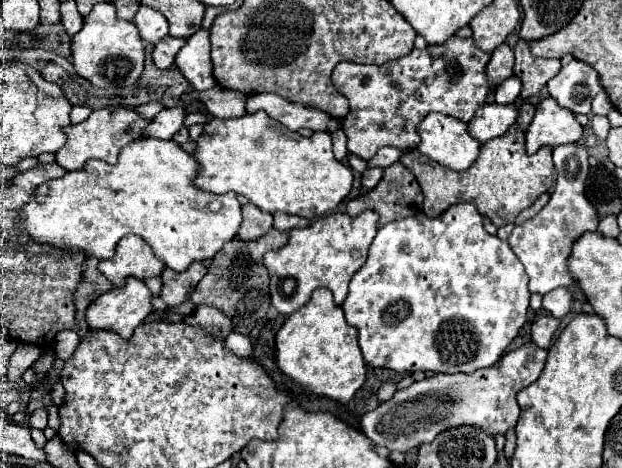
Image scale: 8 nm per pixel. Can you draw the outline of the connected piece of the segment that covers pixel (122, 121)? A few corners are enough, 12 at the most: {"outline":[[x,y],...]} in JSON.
{"outline":[[107,106],[63,128],[55,154],[67,172],[141,138],[149,120],[133,108]]}

